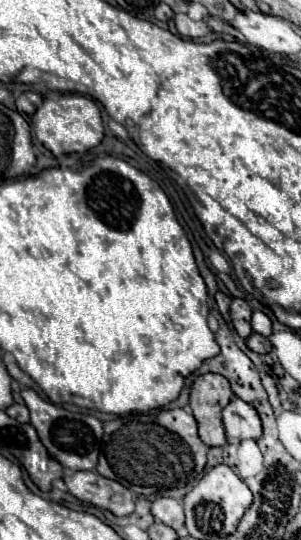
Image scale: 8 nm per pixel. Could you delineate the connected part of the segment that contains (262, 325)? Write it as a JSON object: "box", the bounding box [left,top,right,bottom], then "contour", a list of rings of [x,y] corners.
{"box":[251,311,272,337],"contour":[[[254,311],[251,319],[252,329],[264,337],[270,337],[272,333],[272,321],[264,311]]]}

